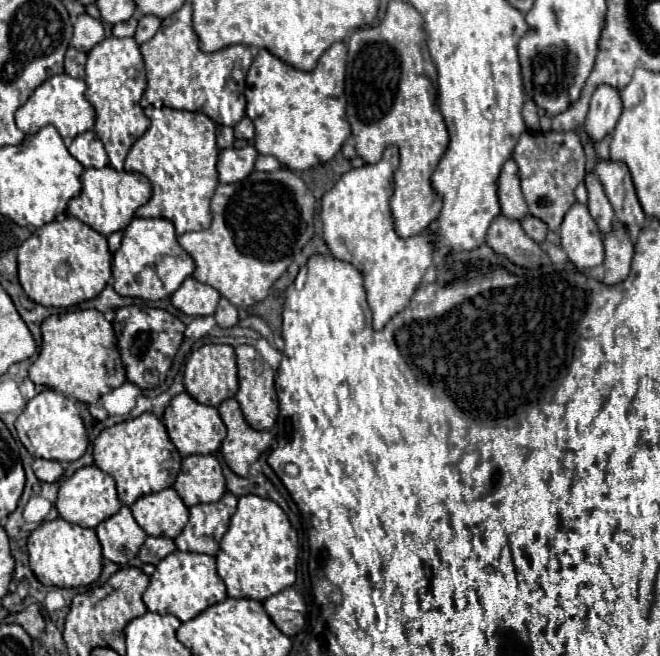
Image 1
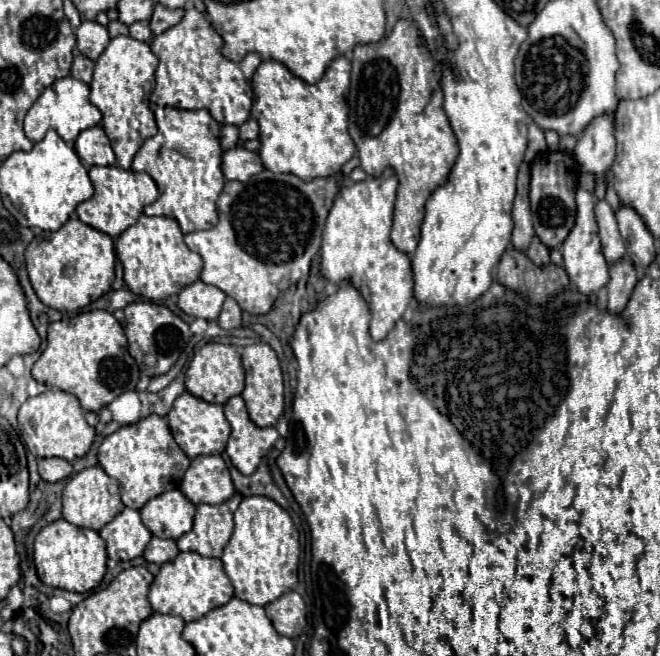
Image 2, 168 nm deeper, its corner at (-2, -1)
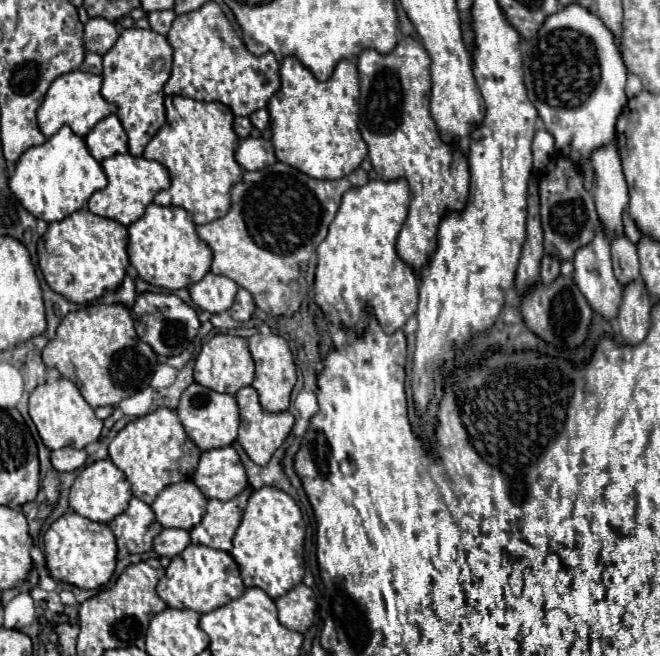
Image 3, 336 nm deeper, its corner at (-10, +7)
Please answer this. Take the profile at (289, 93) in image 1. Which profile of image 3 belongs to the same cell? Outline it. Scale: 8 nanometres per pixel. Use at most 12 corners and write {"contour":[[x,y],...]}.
{"contour":[[281,63],[267,105],[277,159],[341,179],[367,155],[359,71],[321,83]]}

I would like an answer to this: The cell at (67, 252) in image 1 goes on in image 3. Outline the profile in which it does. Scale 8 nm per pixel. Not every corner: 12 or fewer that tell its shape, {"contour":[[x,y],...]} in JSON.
{"contour":[[79,209],[39,239],[53,291],[89,303],[121,285],[125,225]]}

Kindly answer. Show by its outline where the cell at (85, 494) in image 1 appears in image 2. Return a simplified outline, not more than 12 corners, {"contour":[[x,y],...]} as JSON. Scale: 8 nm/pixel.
{"contour":[[99,465],[69,477],[63,519],[99,531],[121,509]]}

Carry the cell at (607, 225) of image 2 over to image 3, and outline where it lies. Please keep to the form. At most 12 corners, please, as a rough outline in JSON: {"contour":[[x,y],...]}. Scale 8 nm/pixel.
{"contour":[[625,237],[611,239],[619,285],[639,277],[637,247]]}

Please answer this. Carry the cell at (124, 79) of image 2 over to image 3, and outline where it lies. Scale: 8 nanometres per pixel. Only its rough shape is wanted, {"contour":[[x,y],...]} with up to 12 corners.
{"contour":[[123,29],[103,55],[101,95],[117,105],[129,153],[166,123],[173,49]]}

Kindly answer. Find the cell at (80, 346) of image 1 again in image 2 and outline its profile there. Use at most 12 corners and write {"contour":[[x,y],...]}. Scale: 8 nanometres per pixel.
{"contour":[[111,313],[49,325],[37,383],[99,411],[139,367]]}

